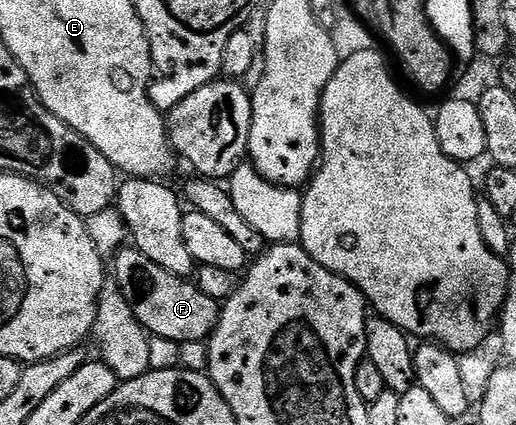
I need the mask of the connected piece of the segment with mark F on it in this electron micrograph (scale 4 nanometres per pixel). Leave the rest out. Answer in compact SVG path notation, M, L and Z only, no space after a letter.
M124 247L115 254L114 260L111 262L110 269L116 272L114 283L120 288L120 294L126 299L126 303L130 303L130 311L134 311L134 315L138 319L138 323L143 329L148 330L153 338L161 337L164 341L176 341L175 343L183 343L186 341L202 341L207 342L213 331L216 330L216 320L220 317L220 305L214 299L210 299L210 295L202 295L202 291L195 283L187 277L179 277L170 271L166 271L166 267L158 267L158 263L154 263L154 259L146 259L146 255L142 255L142 251L138 251L135 247Z

